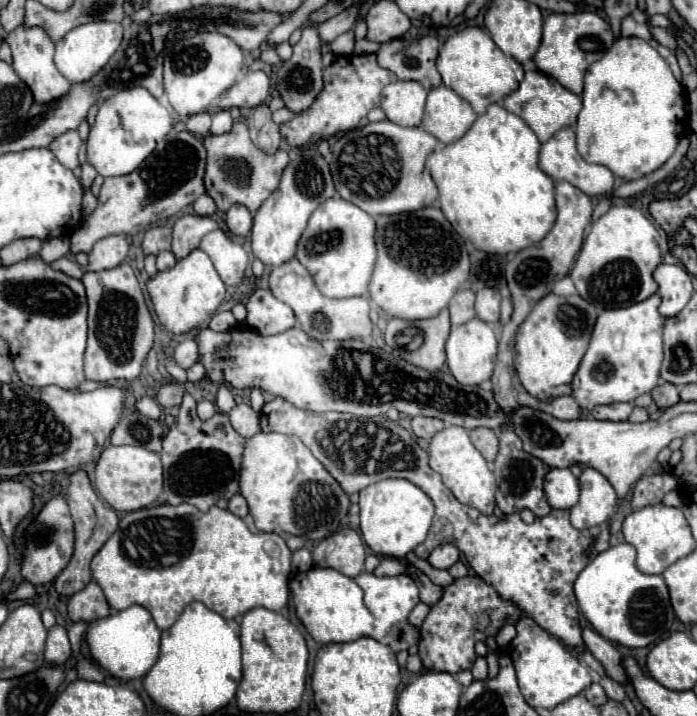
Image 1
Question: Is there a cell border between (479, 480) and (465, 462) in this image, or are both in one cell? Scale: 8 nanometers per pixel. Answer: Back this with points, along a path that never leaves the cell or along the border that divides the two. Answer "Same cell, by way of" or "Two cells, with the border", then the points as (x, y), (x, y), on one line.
Same cell, by way of (469, 473)

